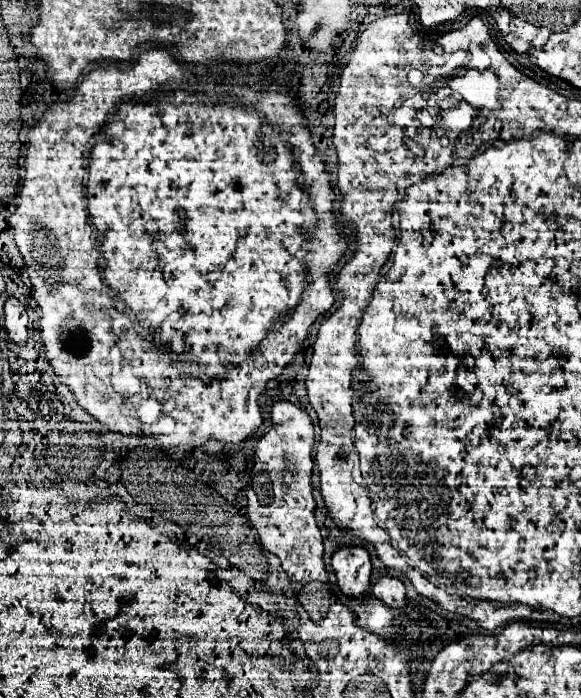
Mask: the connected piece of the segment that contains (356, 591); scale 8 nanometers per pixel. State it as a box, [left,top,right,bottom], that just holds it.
[333,546,371,598]

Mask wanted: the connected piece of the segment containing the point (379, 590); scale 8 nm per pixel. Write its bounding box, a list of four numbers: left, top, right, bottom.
[373,576,405,608]

